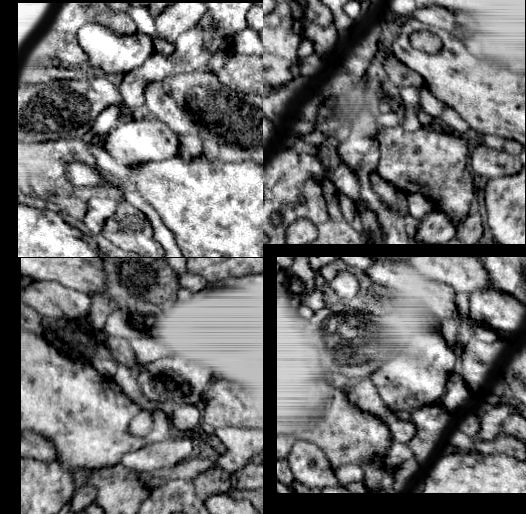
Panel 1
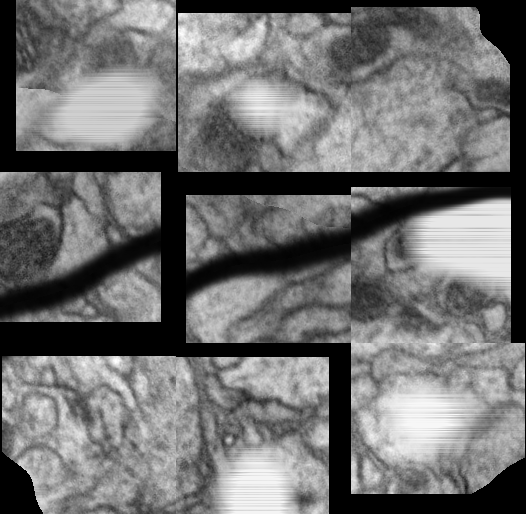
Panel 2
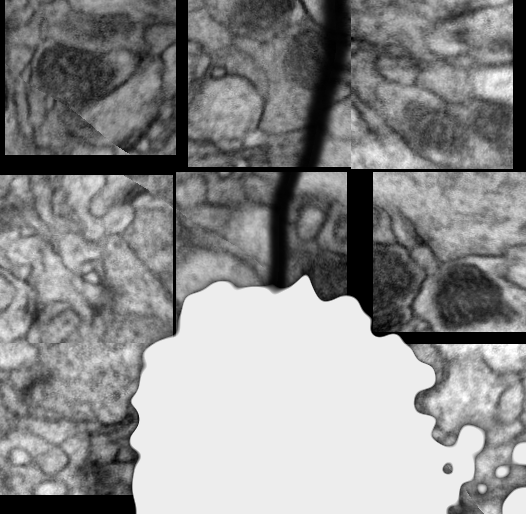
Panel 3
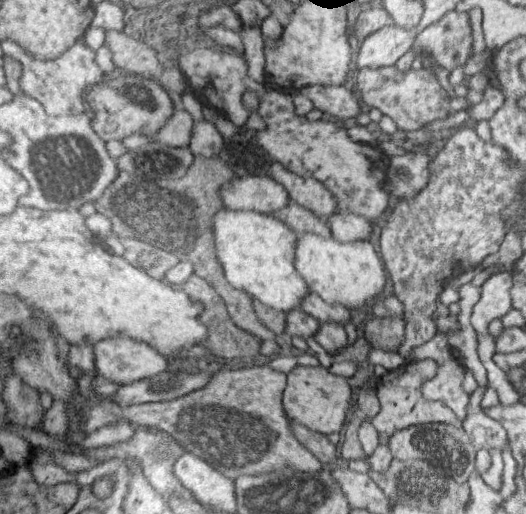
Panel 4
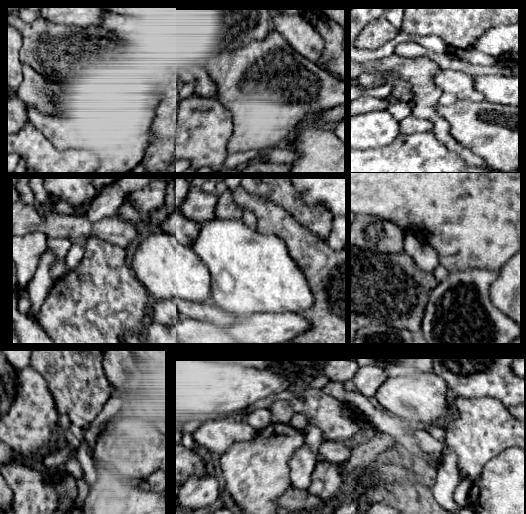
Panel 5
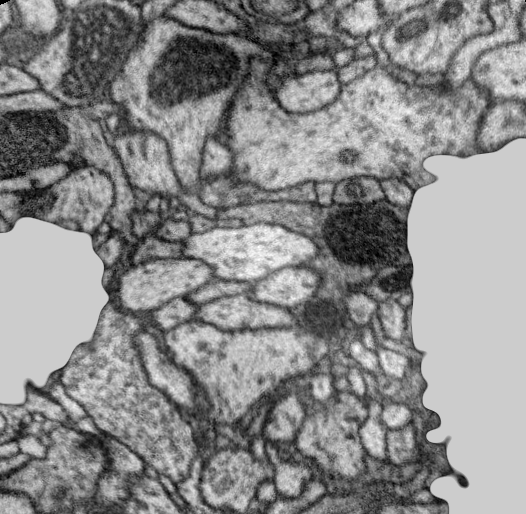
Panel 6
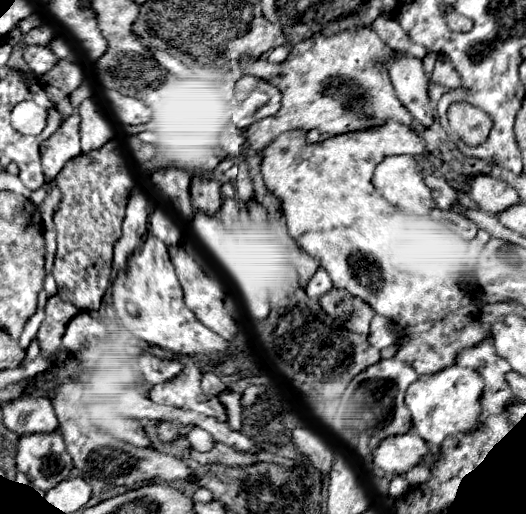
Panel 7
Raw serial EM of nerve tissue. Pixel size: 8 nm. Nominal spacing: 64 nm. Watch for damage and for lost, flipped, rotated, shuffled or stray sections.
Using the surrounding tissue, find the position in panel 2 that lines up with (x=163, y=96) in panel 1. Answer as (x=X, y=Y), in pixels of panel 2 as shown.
(x=301, y=67)

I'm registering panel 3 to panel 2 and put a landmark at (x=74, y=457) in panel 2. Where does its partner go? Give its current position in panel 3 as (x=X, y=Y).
(x=1, y=342)

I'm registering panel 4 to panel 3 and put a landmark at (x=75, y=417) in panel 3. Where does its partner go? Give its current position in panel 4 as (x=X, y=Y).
(x=501, y=143)

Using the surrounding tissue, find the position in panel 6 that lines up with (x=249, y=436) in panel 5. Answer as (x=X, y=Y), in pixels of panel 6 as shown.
(x=318, y=415)

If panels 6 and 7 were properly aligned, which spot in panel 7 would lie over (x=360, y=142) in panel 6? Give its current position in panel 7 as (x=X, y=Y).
(x=390, y=272)

